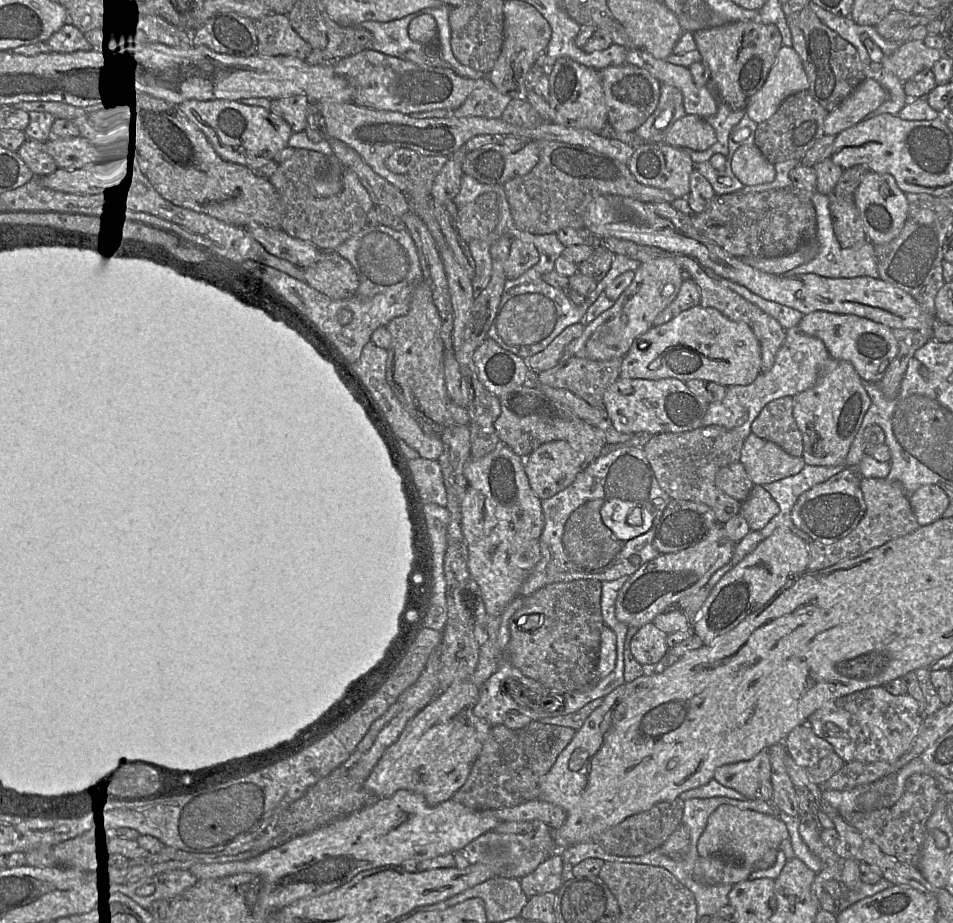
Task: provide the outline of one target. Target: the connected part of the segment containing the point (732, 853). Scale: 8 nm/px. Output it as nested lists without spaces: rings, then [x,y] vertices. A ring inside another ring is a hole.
[[[720,805],[707,820],[707,825],[698,839],[697,852],[699,857],[720,854],[731,861],[742,865],[753,865],[771,849],[779,849],[782,841],[788,838],[786,824],[777,817],[763,814],[749,809],[740,809],[733,805]]]

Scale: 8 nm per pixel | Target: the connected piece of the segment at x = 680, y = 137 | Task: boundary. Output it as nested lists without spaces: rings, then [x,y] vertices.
[[[686,114],[672,126],[665,142],[677,148],[705,151],[716,142],[716,134],[705,119]]]

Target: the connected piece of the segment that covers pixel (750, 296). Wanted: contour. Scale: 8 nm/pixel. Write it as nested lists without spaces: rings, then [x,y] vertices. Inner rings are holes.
[[[705,268],[705,271],[711,278],[719,281],[721,285],[738,293],[744,299],[758,306],[763,312],[776,319],[785,330],[797,326],[803,317],[800,311],[777,302],[766,300],[745,286],[716,275],[709,268]]]

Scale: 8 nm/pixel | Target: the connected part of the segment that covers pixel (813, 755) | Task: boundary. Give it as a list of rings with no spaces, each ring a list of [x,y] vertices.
[[[806,723],[795,726],[784,738],[783,744],[793,760],[804,768],[834,752],[833,746],[815,735]]]

